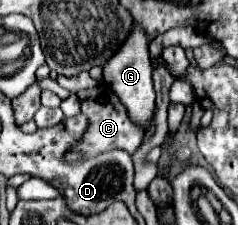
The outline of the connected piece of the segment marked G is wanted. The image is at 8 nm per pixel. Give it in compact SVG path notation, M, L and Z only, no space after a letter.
M134 21L134 31L124 39L122 47L106 61L104 65L104 83L120 97L120 101L126 105L130 119L138 123L140 127L148 127L154 111L154 87L152 87L152 65L150 65L150 53L148 53L148 39L142 27Z

